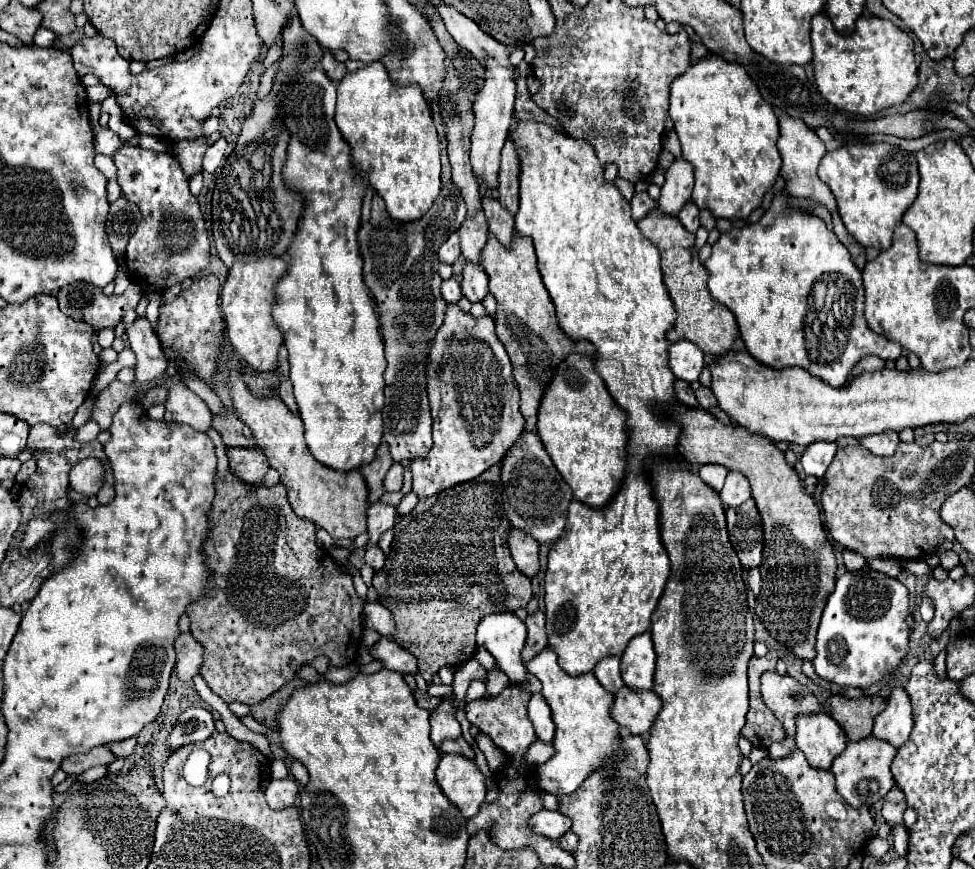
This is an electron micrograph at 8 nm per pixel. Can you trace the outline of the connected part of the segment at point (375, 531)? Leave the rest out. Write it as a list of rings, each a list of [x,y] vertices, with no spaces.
[[[375,502],[367,510],[367,532],[369,532],[369,544],[377,544],[381,534],[393,528],[397,522],[397,512],[395,506]]]

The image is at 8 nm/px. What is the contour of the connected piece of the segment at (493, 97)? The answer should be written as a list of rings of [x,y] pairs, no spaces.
[[[489,60],[489,66],[485,70],[485,84],[473,102],[475,128],[471,134],[471,164],[477,178],[485,180],[491,188],[495,188],[497,184],[499,154],[509,134],[509,124],[513,116],[513,100],[515,100],[515,82],[511,80],[511,72],[507,72],[507,68],[501,68]]]

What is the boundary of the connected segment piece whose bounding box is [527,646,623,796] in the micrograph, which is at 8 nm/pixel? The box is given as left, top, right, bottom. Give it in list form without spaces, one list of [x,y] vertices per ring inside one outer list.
[[[545,646],[533,660],[527,662],[527,670],[535,674],[543,684],[543,698],[547,700],[553,722],[555,722],[555,754],[537,768],[537,786],[543,792],[561,796],[571,794],[579,788],[579,784],[599,768],[603,762],[621,756],[621,734],[619,724],[609,716],[609,708],[613,704],[613,694],[607,692],[591,672],[581,676],[569,676],[557,664],[557,654],[551,646]]]

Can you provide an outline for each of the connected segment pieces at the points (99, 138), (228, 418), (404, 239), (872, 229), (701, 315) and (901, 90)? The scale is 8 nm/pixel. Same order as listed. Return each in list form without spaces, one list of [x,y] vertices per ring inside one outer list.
[[[91,104],[91,106],[89,106],[91,126],[93,126],[93,130],[95,130],[95,148],[101,150],[101,152],[107,154],[107,156],[115,156],[115,152],[125,144],[125,140],[121,140],[121,138],[119,138],[115,132],[111,132],[111,130],[105,132],[105,130],[99,126],[99,122],[97,122],[99,110],[101,110],[99,104]]]
[[[223,408],[223,414],[213,414],[211,416],[213,420],[213,428],[217,432],[223,432],[223,440],[227,446],[255,446],[255,440],[247,440],[243,436],[243,422],[229,410],[229,408]]]
[[[453,182],[441,186],[429,212],[411,222],[383,220],[381,224],[361,224],[359,242],[365,260],[363,278],[377,304],[381,334],[385,342],[385,416],[383,440],[389,444],[393,462],[425,456],[431,448],[431,412],[427,402],[425,366],[431,340],[443,324],[447,302],[441,298],[441,278],[437,274],[439,246],[459,230],[465,220],[467,206]]]
[[[885,142],[845,144],[827,152],[819,164],[819,178],[835,194],[841,220],[851,236],[861,246],[873,246],[877,250],[887,250],[891,246],[893,228],[917,198],[919,186],[915,154],[903,152],[899,146]]]
[[[653,210],[649,216],[641,218],[637,224],[643,236],[649,238],[661,252],[661,268],[663,268],[663,278],[665,278],[663,282],[667,286],[671,300],[675,302],[677,320],[667,332],[667,340],[671,344],[679,340],[695,342],[705,354],[711,354],[711,356],[729,354],[735,346],[735,340],[739,338],[737,320],[729,308],[715,302],[709,294],[709,288],[707,288],[709,274],[705,266],[701,264],[701,260],[697,258],[695,234],[687,232],[675,216],[663,216],[663,212],[659,210]]]
[[[819,12],[811,20],[811,44],[813,44],[813,72],[815,72],[817,88],[823,94],[823,98],[831,102],[833,106],[837,106],[839,110],[861,114],[861,116],[871,116],[889,106],[901,104],[917,84],[913,40],[907,32],[899,30],[891,20],[883,20],[877,16],[871,16],[871,18],[861,16],[857,18],[855,32],[851,36],[843,36],[835,32],[831,20],[823,12]]]

